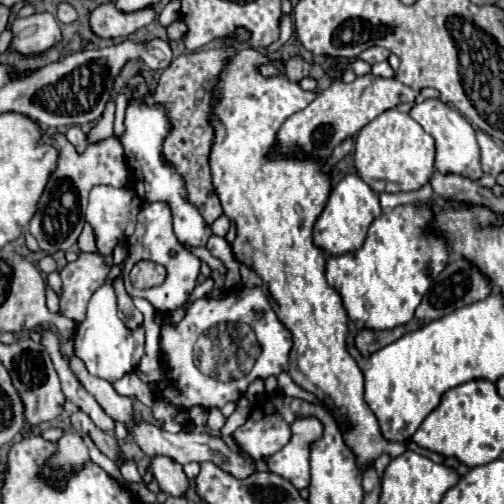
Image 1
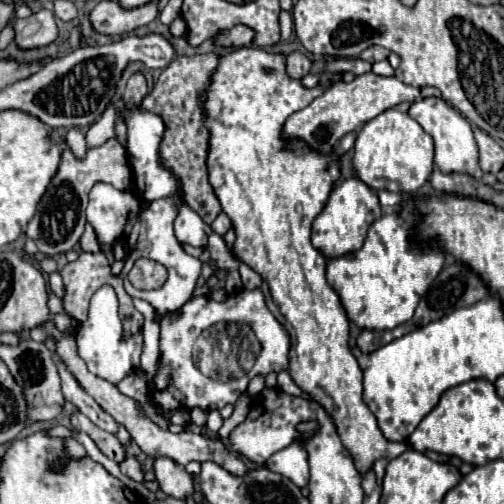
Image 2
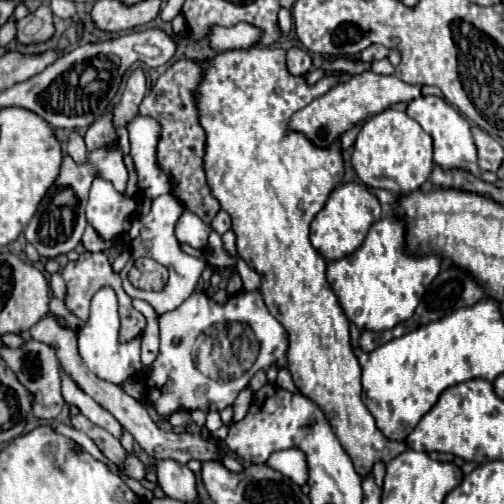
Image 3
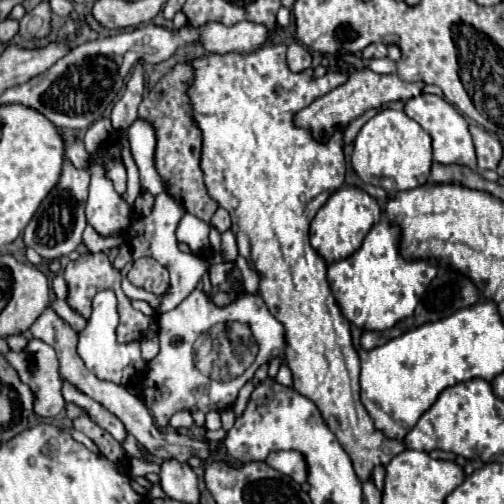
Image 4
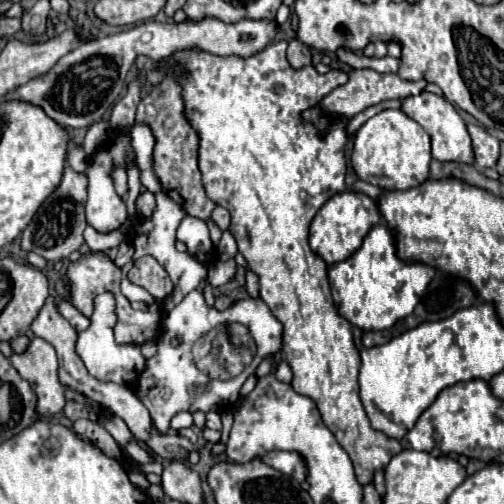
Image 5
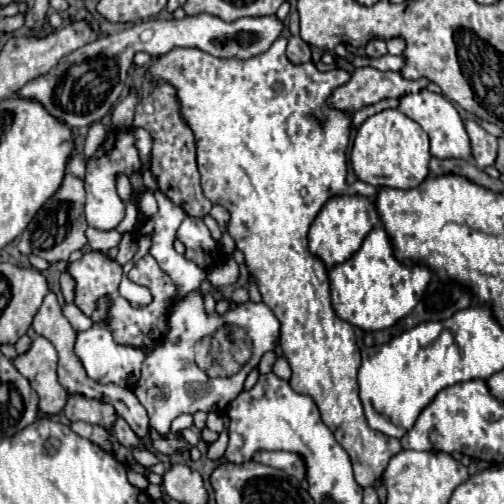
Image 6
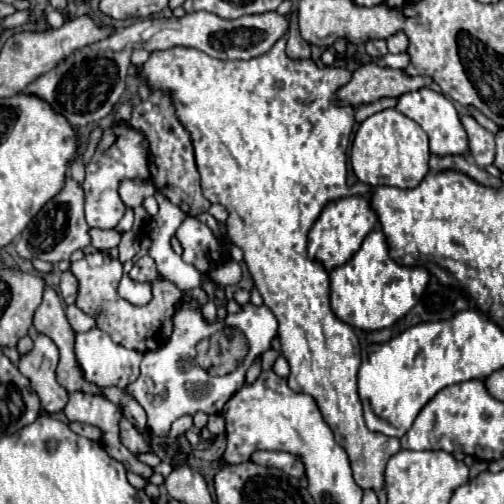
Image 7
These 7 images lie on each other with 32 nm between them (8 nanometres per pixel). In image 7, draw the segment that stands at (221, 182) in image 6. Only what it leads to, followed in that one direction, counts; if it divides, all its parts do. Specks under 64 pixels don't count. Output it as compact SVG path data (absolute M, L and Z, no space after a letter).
M278 40L274 44L274 48L258 58L252 58L252 60L216 60L200 50L194 50L194 48L170 48L170 50L160 50L160 52L152 52L148 62L142 64L138 76L146 80L148 88L150 90L162 90L162 92L168 92L174 108L176 108L176 116L178 120L184 124L184 128L188 128L190 136L192 136L192 146L194 146L194 156L198 158L196 166L198 166L198 172L202 176L202 190L204 190L204 196L210 200L210 202L218 202L222 204L226 210L228 210L228 220L226 220L226 230L228 230L228 236L234 244L238 244L244 252L244 260L248 264L248 270L252 274L252 280L258 288L258 292L262 294L264 298L264 304L272 310L272 314L276 316L278 320L278 340L280 340L280 352L282 356L288 360L290 364L290 376L288 376L288 386L294 390L294 392L304 392L304 394L310 394L326 424L332 428L334 436L336 436L336 442L346 450L348 454L348 460L350 460L350 466L352 466L352 474L354 474L354 480L356 484L366 490L382 490L384 488L384 468L386 468L386 462L400 450L400 442L398 438L390 438L390 436L384 436L384 434L378 434L378 432L370 432L364 424L364 416L362 416L362 402L358 398L358 386L356 386L356 374L358 374L358 368L360 368L360 342L352 330L352 326L344 324L342 320L336 318L336 314L332 312L330 308L330 282L328 282L328 272L322 268L322 264L318 264L316 260L310 260L308 258L308 252L306 252L306 244L308 244L308 232L312 228L312 224L318 220L320 212L324 210L324 206L328 206L330 202L338 200L338 198L344 198L350 194L348 186L346 186L346 148L350 144L350 134L352 134L352 128L354 128L354 108L352 106L340 106L338 100L336 100L336 90L344 84L348 84L348 80L352 78L352 72L346 70L346 68L336 68L336 66L316 66L314 60L292 60L286 56L284 52L284 46L286 42L284 40Z

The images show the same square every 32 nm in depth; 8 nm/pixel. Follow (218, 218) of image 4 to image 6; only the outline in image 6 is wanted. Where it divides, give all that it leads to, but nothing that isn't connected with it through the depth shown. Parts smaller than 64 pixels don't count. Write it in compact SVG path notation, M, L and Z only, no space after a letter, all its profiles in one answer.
M218 204L212 208L210 216L212 216L212 218L218 222L218 224L220 224L220 228L222 228L222 230L226 228L226 224L228 224L228 220L230 220L230 214L228 214L228 210L226 210L224 206L218 206Z

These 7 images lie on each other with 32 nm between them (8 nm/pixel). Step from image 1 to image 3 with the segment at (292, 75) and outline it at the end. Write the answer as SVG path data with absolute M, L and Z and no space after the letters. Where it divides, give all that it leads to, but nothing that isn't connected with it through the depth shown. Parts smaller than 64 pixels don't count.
M292 46L288 50L288 70L294 74L294 76L302 76L306 74L308 70L312 68L312 58L306 50L298 48L298 46Z

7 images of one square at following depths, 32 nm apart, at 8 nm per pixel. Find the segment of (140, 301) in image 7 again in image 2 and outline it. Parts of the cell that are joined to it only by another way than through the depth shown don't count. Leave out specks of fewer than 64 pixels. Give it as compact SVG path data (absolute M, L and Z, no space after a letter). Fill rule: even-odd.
M168 196L168 198L160 198L160 200L154 200L150 202L148 210L140 212L132 232L128 234L126 238L126 248L128 248L128 260L126 260L126 266L122 270L122 280L124 280L124 288L126 292L132 296L132 298L142 298L146 302L150 302L154 306L154 310L158 314L168 314L168 312L174 312L178 310L194 292L196 288L196 282L198 282L198 276L200 276L200 270L202 270L202 262L190 254L186 254L180 246L180 242L176 240L174 236L174 220L176 220L176 202ZM138 258L150 258L150 260L156 260L160 264L164 264L168 268L168 282L158 288L158 290L136 290L130 282L128 282L128 270L132 268L132 264L138 260Z

